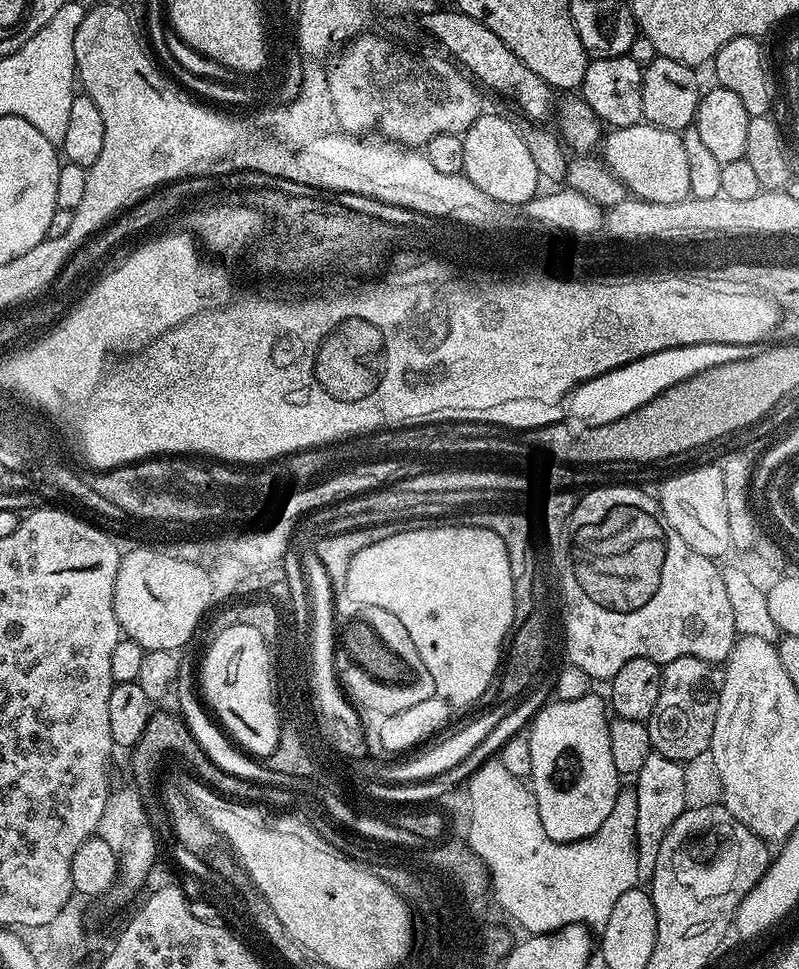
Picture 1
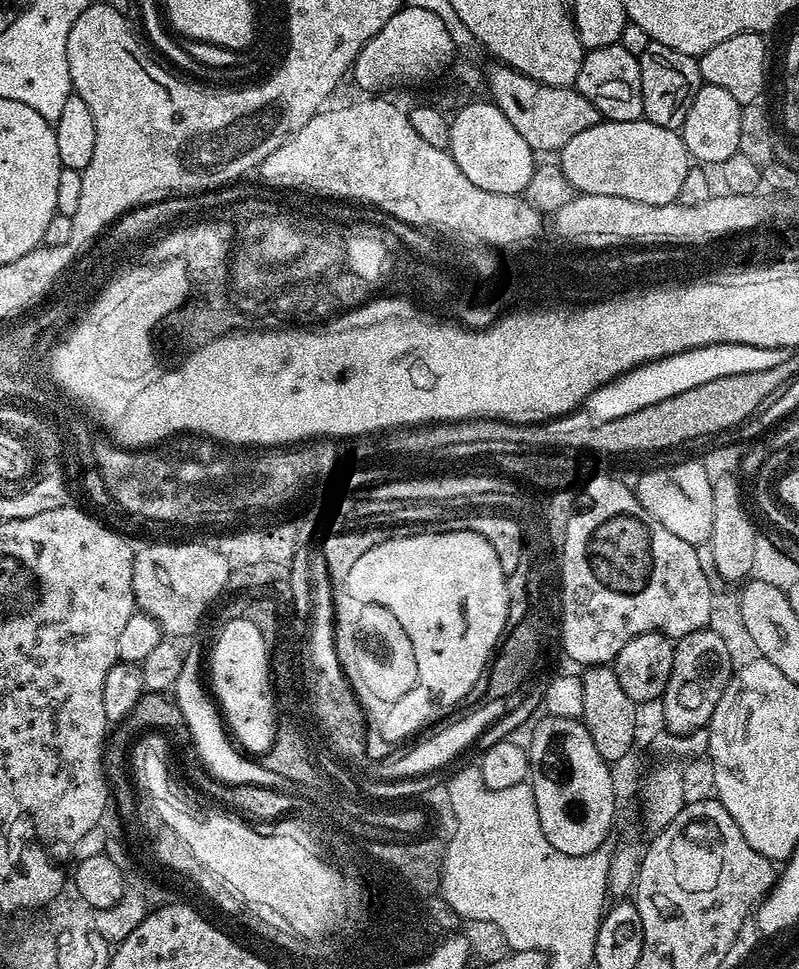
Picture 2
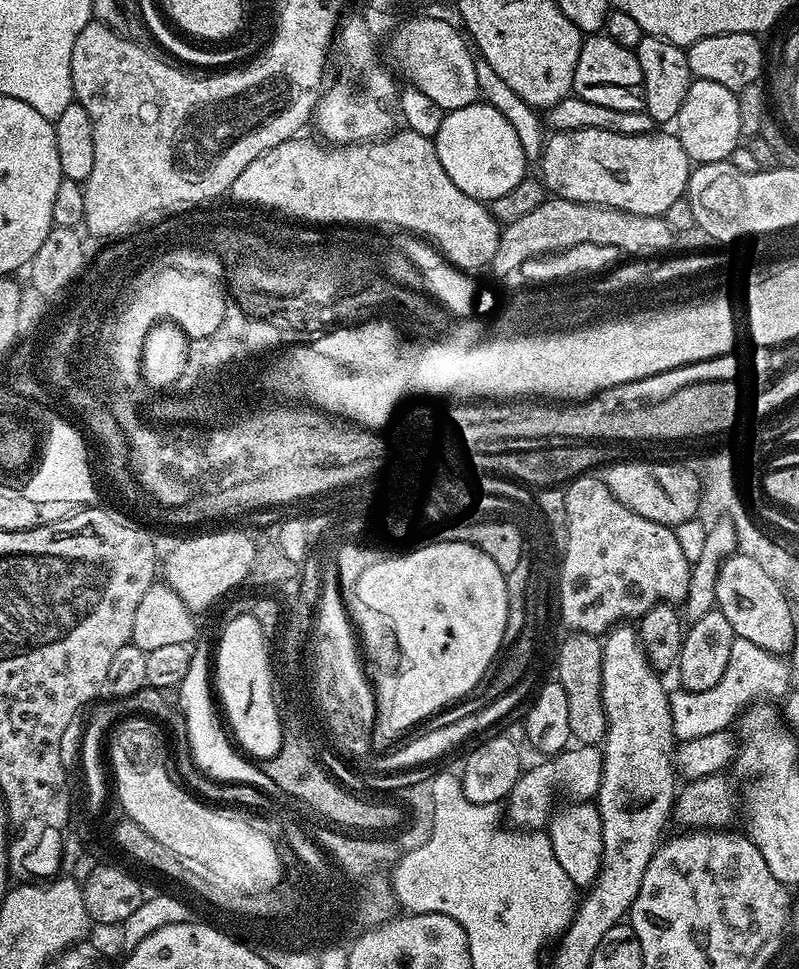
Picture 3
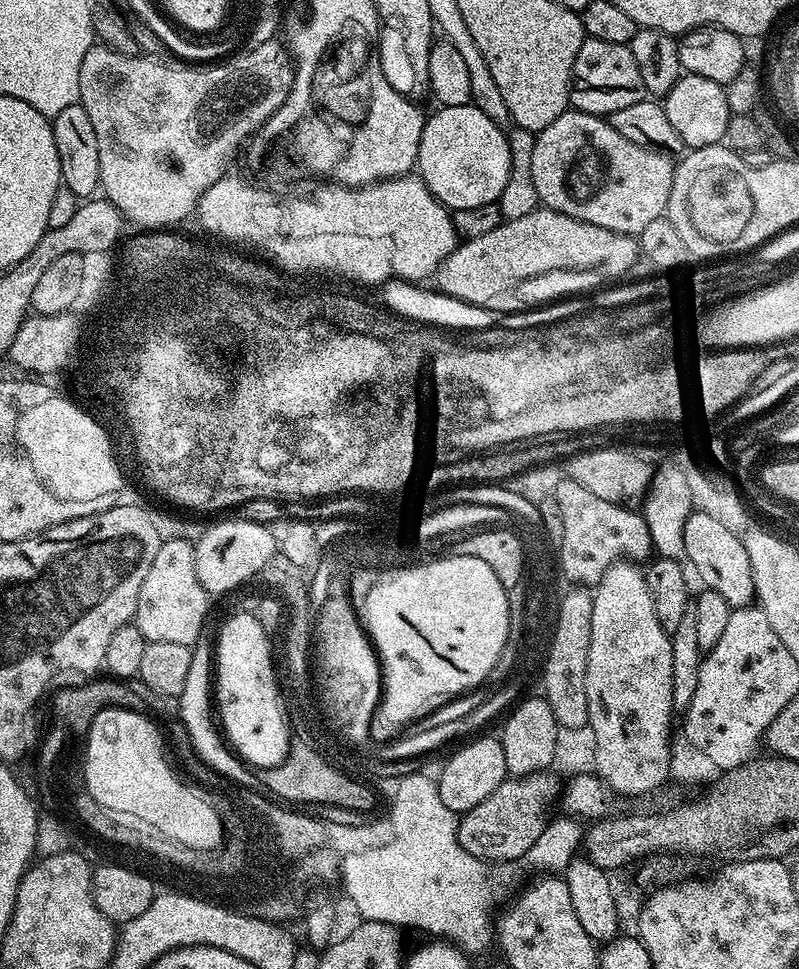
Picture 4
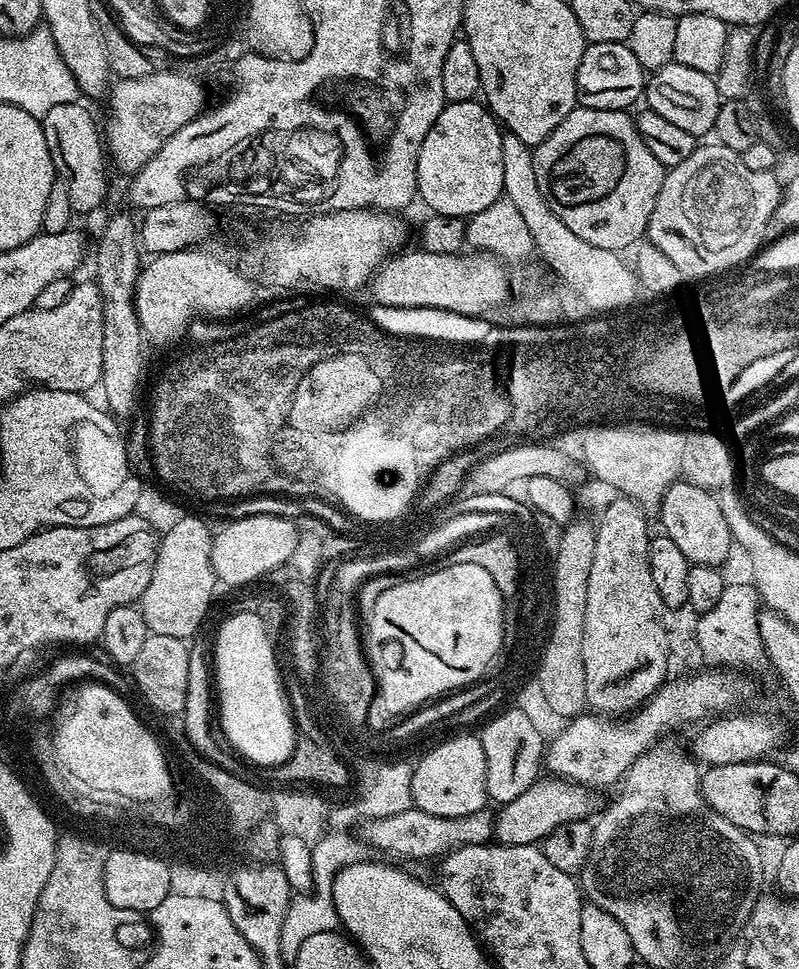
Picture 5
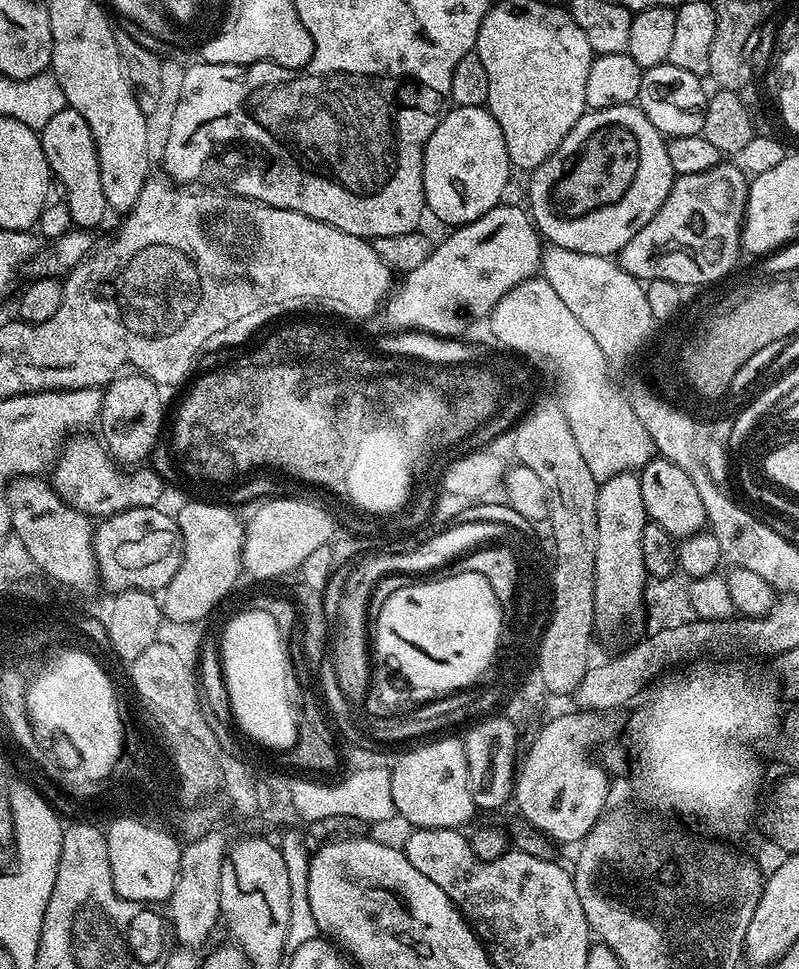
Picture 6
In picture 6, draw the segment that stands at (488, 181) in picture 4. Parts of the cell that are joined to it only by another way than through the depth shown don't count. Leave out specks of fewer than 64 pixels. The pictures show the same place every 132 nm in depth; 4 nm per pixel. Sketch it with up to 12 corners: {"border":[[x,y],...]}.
{"border":[[453,107],[424,147],[424,203],[469,224],[513,171],[487,107]]}

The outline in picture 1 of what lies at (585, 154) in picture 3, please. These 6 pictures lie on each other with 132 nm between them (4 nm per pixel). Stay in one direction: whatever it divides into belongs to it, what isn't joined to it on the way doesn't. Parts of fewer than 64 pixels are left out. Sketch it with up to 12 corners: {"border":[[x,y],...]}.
{"border":[[641,122],[603,137],[604,167],[633,197],[690,194],[681,133]]}

